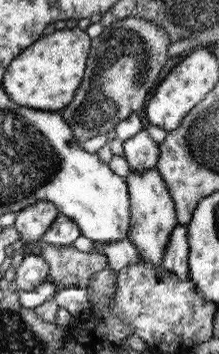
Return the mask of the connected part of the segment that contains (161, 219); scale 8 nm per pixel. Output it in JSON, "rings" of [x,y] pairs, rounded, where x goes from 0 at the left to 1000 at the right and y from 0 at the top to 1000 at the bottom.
{"rings":[[[712,475],[594,483],[571,506],[589,520],[598,621],[580,675],[621,695],[653,749],[680,749],[699,757],[735,754],[735,740],[744,740],[763,701],[772,701],[763,686],[776,684],[776,667],[817,638],[795,559],[776,548],[735,486]]]}

